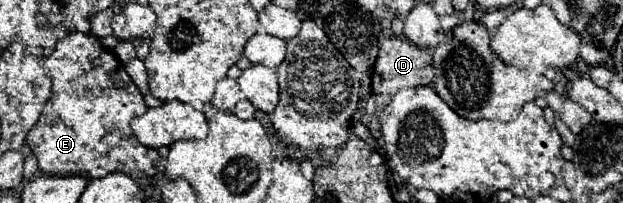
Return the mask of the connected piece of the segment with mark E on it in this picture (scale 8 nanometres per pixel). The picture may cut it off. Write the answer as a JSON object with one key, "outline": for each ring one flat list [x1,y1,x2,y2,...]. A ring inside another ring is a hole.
{"outline":[[56,28,58,46,44,60,52,78,52,100,46,104,38,126,28,134,28,146,44,172,84,174,102,178,114,170,132,178,154,176,164,168,158,150,136,140,130,120,146,112,144,98,128,78,124,66,112,52,102,50,92,34,80,34]]}

